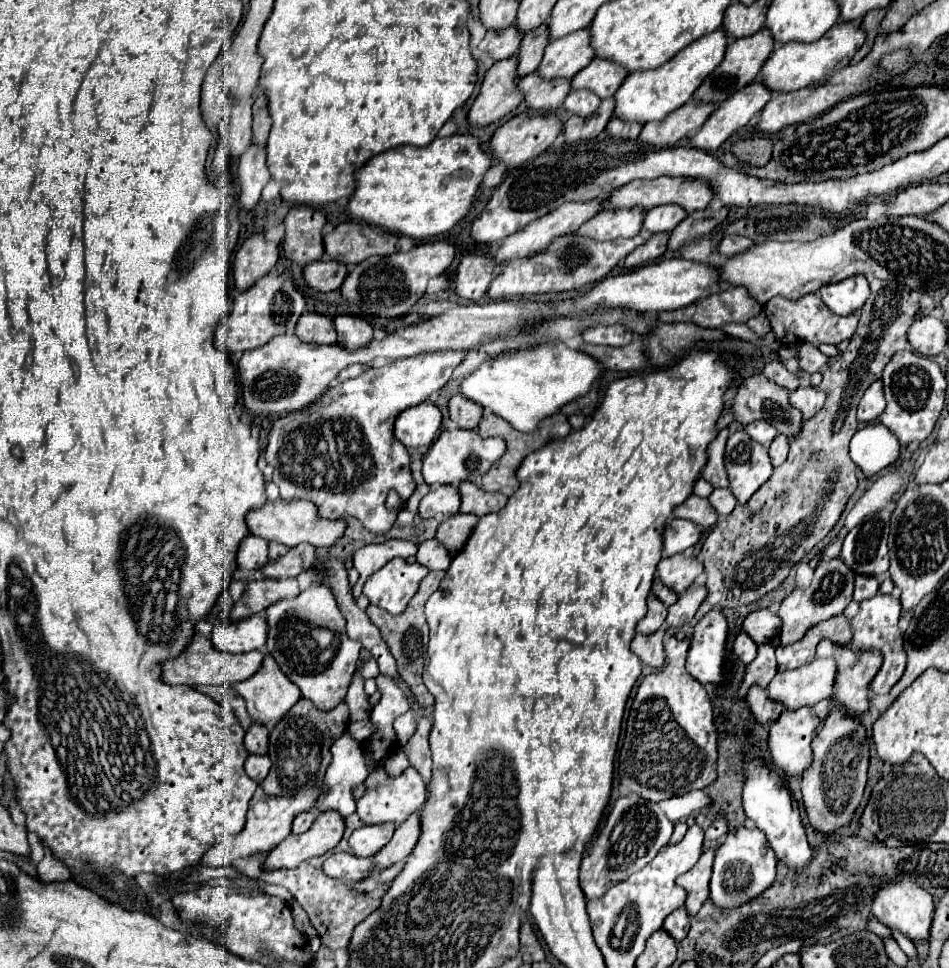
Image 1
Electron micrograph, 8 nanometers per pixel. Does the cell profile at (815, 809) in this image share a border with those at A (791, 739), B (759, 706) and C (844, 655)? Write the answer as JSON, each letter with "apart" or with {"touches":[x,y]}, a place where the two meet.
{"A":{"touches":[812,757]},"B":"apart","C":{"touches":[843,711]}}

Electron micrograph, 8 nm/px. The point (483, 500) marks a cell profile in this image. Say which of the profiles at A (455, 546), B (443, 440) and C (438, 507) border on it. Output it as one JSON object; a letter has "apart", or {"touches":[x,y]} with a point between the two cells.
{"A":{"touches":[469,513]},"B":{"touches":[472,482]},"C":{"touches":[460,498]}}

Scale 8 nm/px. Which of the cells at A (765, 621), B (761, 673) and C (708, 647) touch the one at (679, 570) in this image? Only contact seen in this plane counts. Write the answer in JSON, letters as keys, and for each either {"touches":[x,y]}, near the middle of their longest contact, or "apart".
{"A":"apart","B":"apart","C":"apart"}

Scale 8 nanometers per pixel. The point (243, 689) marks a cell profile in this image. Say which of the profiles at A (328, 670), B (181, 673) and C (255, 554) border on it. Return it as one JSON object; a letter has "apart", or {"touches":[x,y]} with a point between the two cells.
{"A":{"touches":[284,673]},"B":{"touches":[253,674]},"C":"apart"}

